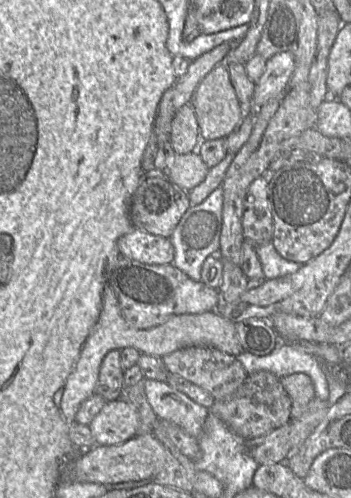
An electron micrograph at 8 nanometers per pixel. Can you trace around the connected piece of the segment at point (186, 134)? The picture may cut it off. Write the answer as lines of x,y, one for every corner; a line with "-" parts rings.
191,104
176,110
172,120
170,142
176,154
196,151
205,142
200,134
199,124

